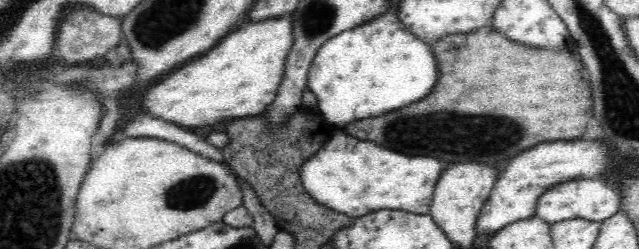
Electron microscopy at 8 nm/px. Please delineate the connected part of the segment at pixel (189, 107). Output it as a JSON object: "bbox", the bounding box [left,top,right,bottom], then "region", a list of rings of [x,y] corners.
{"bbox":[142,16,290,128],"region":[[[290,16],[240,26],[238,32],[228,34],[208,54],[180,66],[178,72],[152,86],[142,96],[142,110],[164,122],[174,122],[186,128],[222,124],[224,118],[236,120],[242,116],[260,116],[266,110],[266,106],[272,104],[276,98],[276,92],[282,82],[284,60],[290,46]]]}

